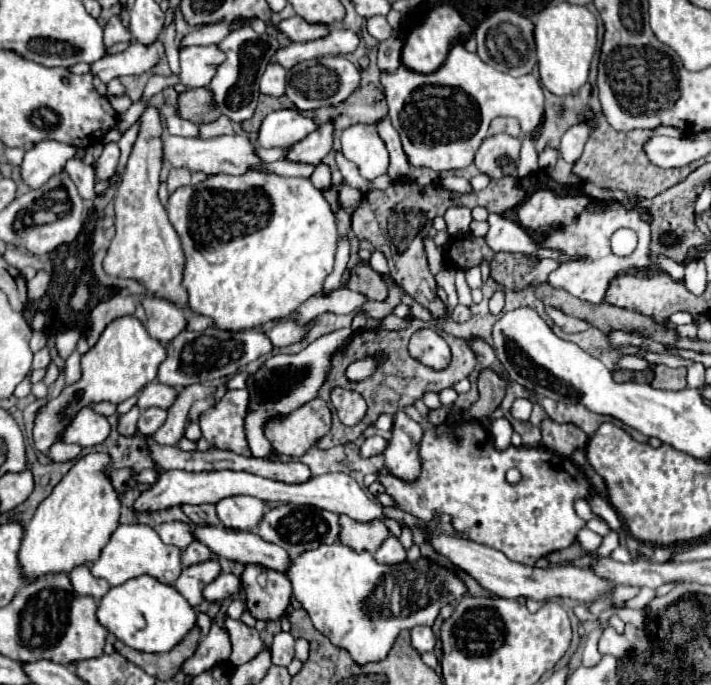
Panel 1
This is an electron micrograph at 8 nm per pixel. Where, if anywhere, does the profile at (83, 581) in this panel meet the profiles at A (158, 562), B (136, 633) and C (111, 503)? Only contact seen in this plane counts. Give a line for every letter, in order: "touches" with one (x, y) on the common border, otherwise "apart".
A: touches (98, 576)
B: touches (104, 594)
C: touches (78, 565)

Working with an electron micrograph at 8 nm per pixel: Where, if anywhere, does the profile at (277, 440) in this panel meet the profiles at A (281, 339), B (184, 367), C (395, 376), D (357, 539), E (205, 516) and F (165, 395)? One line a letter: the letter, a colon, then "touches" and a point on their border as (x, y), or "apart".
A: apart
B: apart
C: touches (326, 434)
D: apart
E: apart
F: apart

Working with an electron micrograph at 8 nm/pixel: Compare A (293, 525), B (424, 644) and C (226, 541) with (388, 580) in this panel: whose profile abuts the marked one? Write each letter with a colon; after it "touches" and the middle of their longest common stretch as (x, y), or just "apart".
A: touches (315, 549)
B: touches (420, 625)
C: touches (290, 565)

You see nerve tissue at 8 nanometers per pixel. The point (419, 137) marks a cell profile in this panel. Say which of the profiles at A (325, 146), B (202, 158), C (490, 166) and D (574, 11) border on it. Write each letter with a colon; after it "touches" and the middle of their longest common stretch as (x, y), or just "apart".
A: apart
B: apart
C: touches (477, 149)
D: touches (540, 83)

